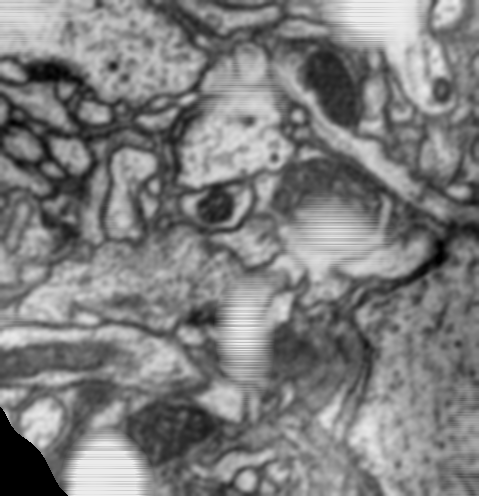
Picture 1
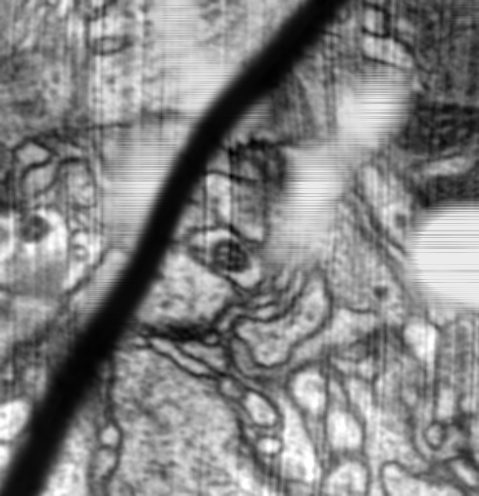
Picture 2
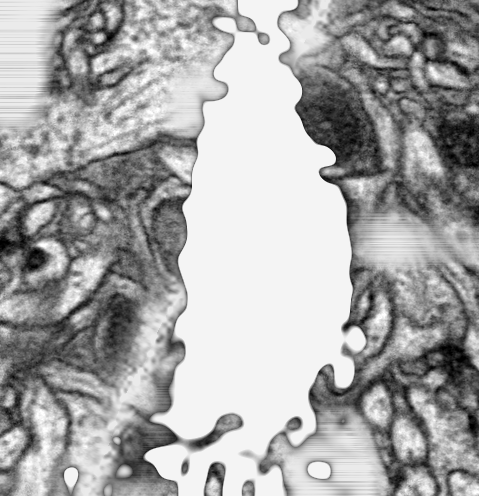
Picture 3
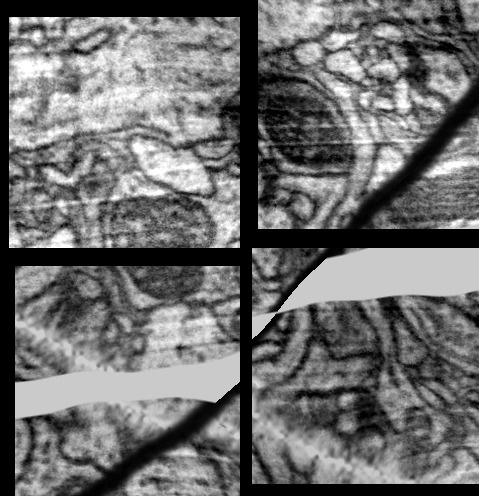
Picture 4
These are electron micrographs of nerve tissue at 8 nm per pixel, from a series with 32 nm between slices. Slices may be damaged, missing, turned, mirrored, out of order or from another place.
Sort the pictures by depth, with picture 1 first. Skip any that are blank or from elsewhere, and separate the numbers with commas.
1, 2, 3, 4

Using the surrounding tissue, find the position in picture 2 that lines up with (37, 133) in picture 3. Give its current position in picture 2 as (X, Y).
(31, 90)

